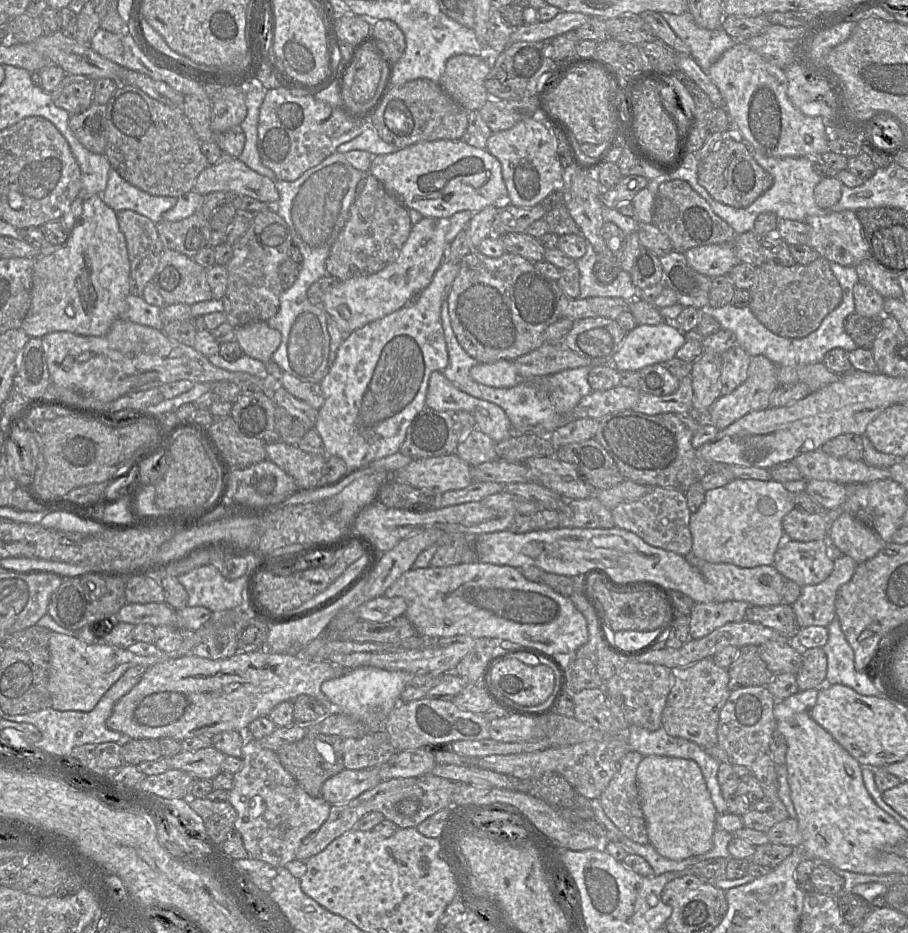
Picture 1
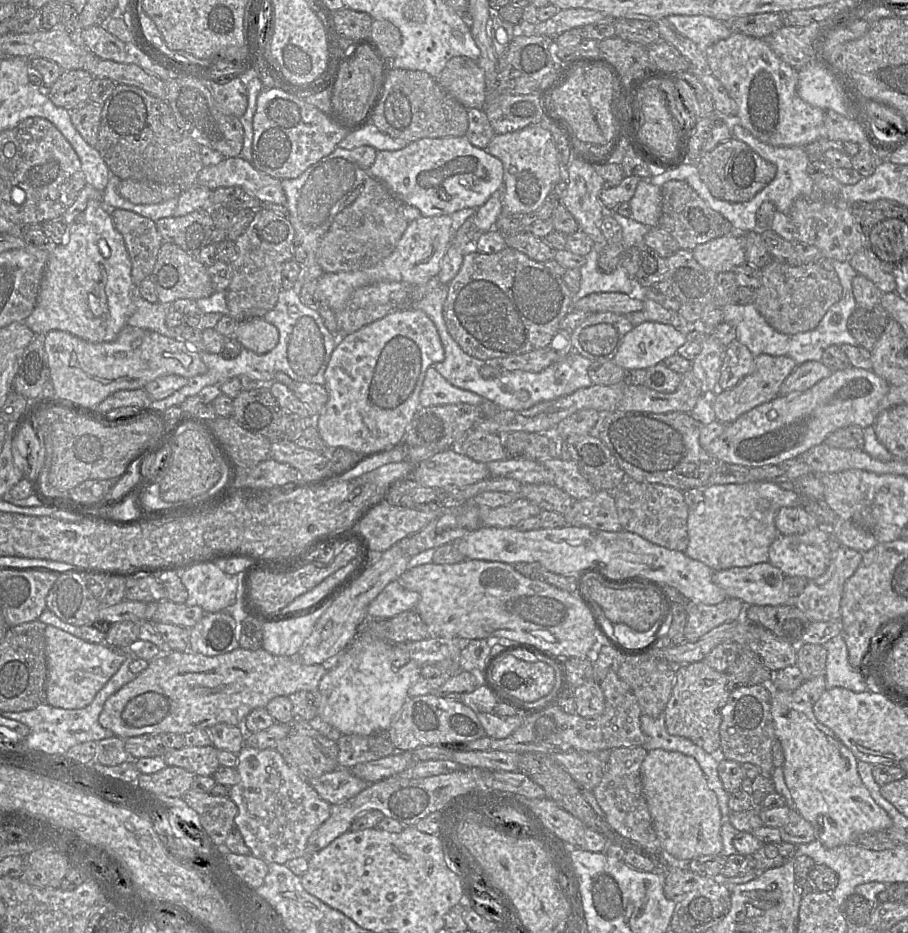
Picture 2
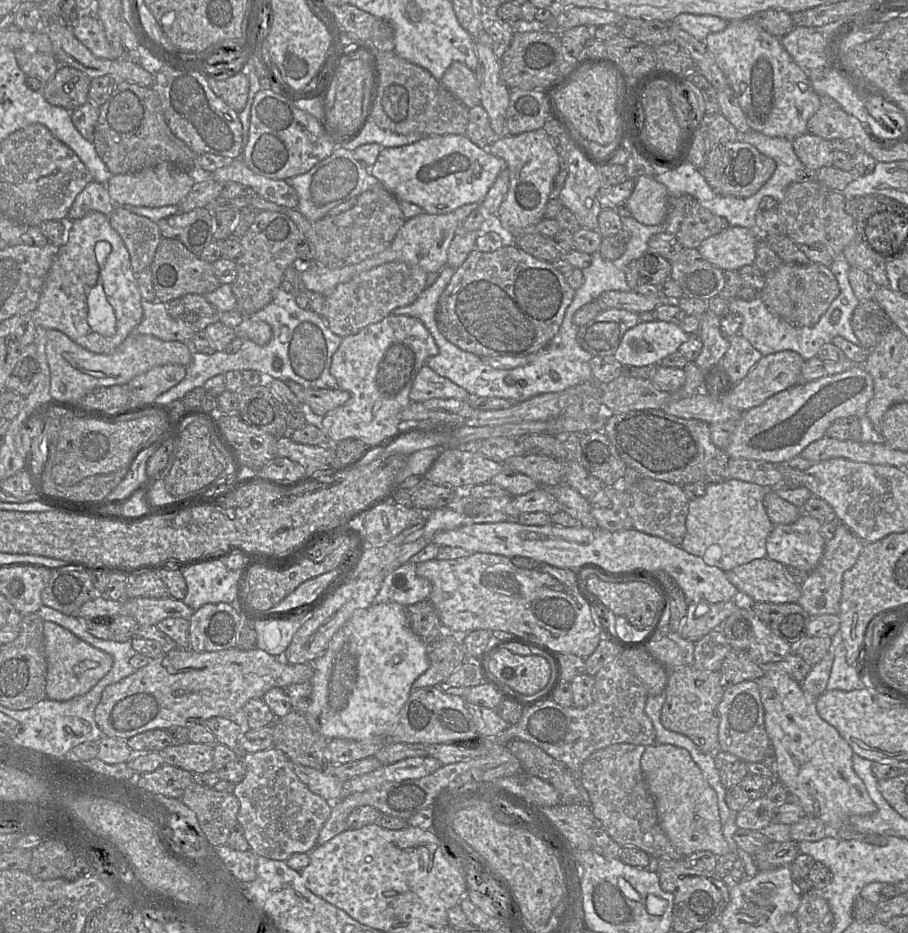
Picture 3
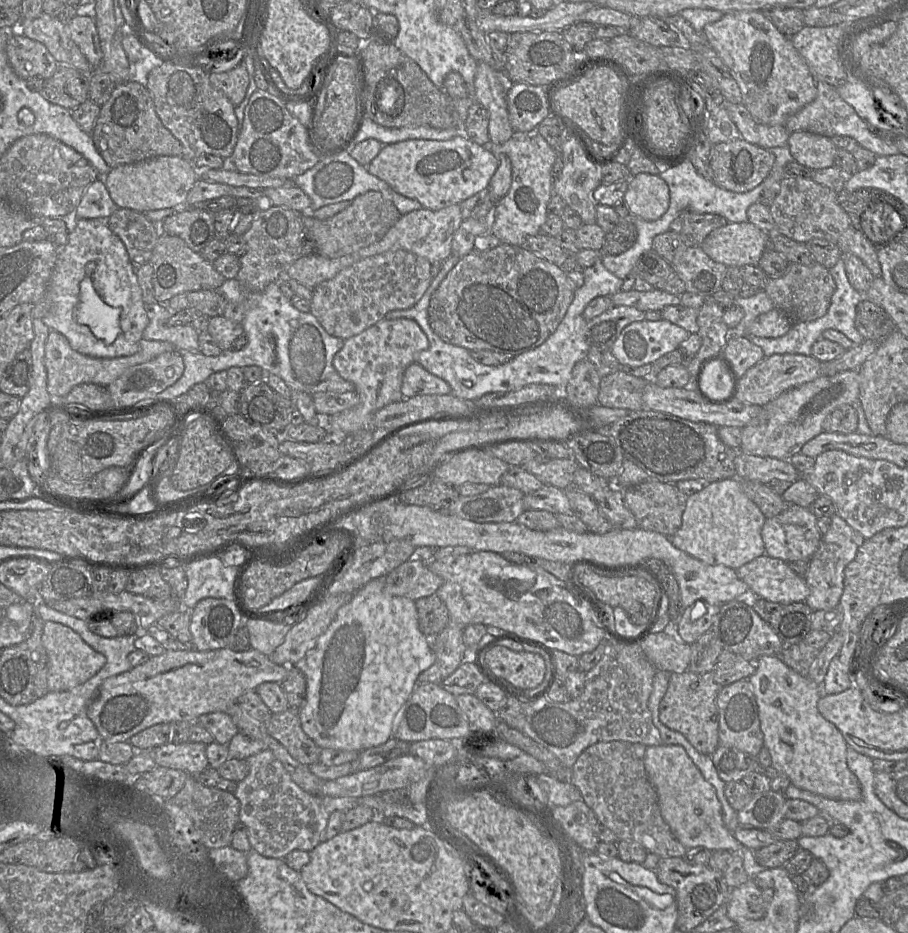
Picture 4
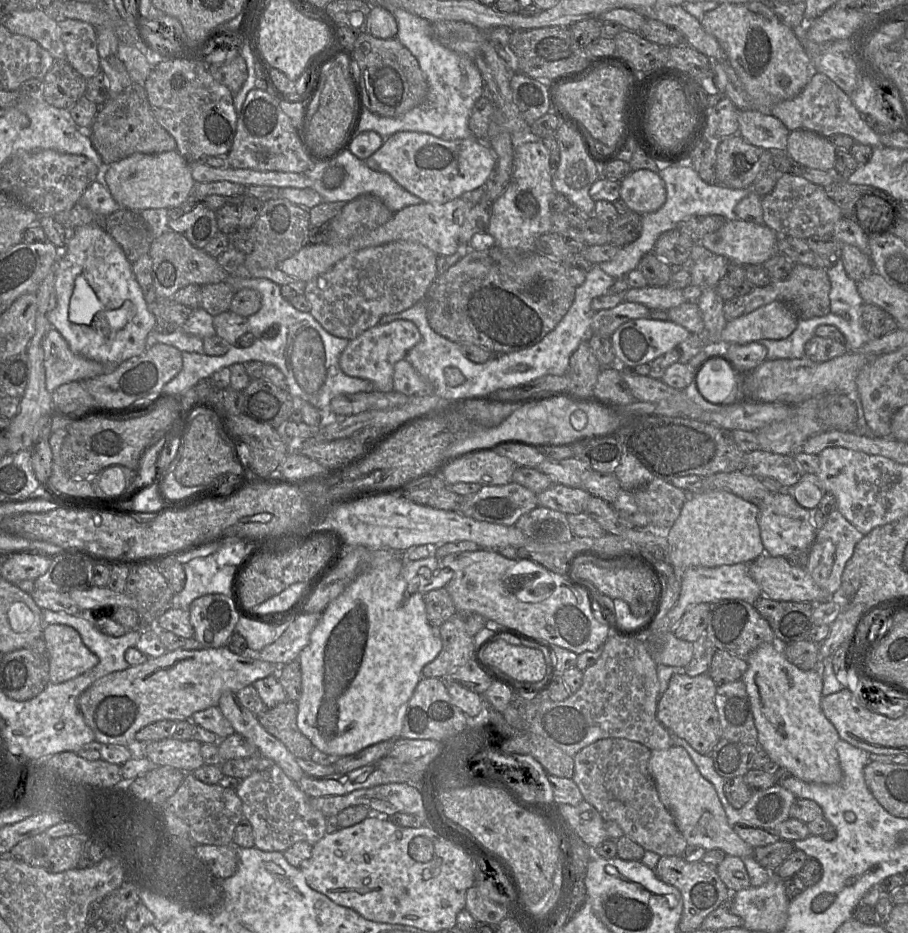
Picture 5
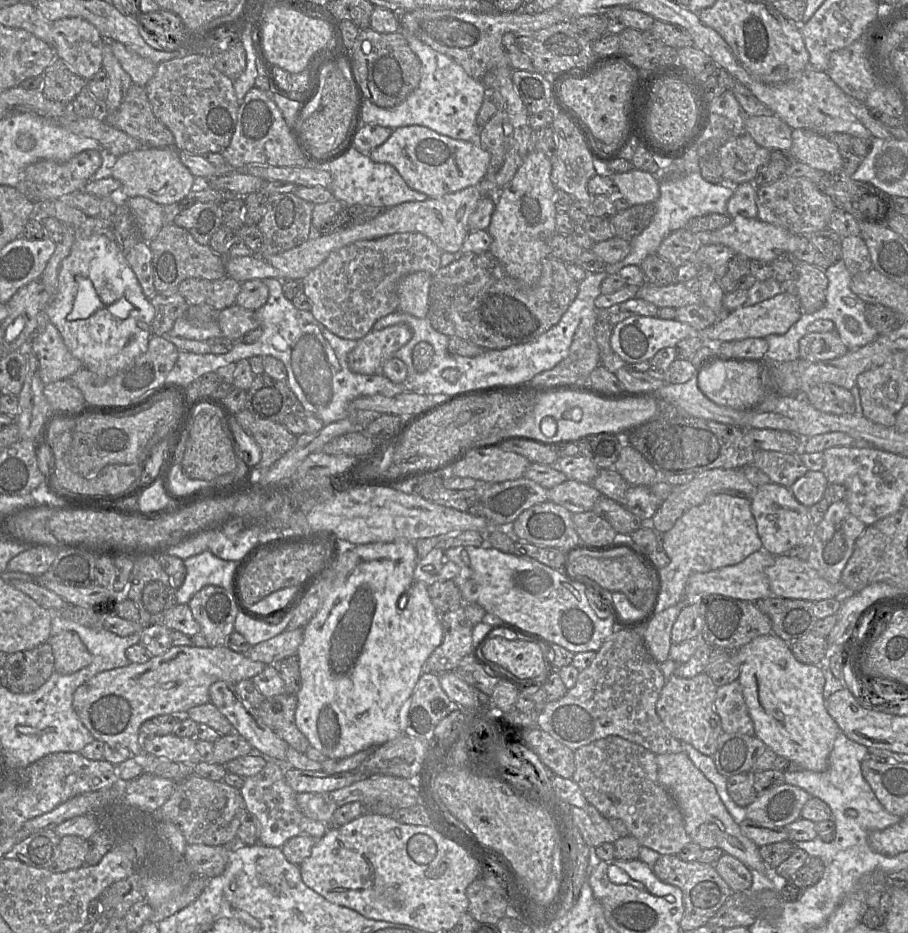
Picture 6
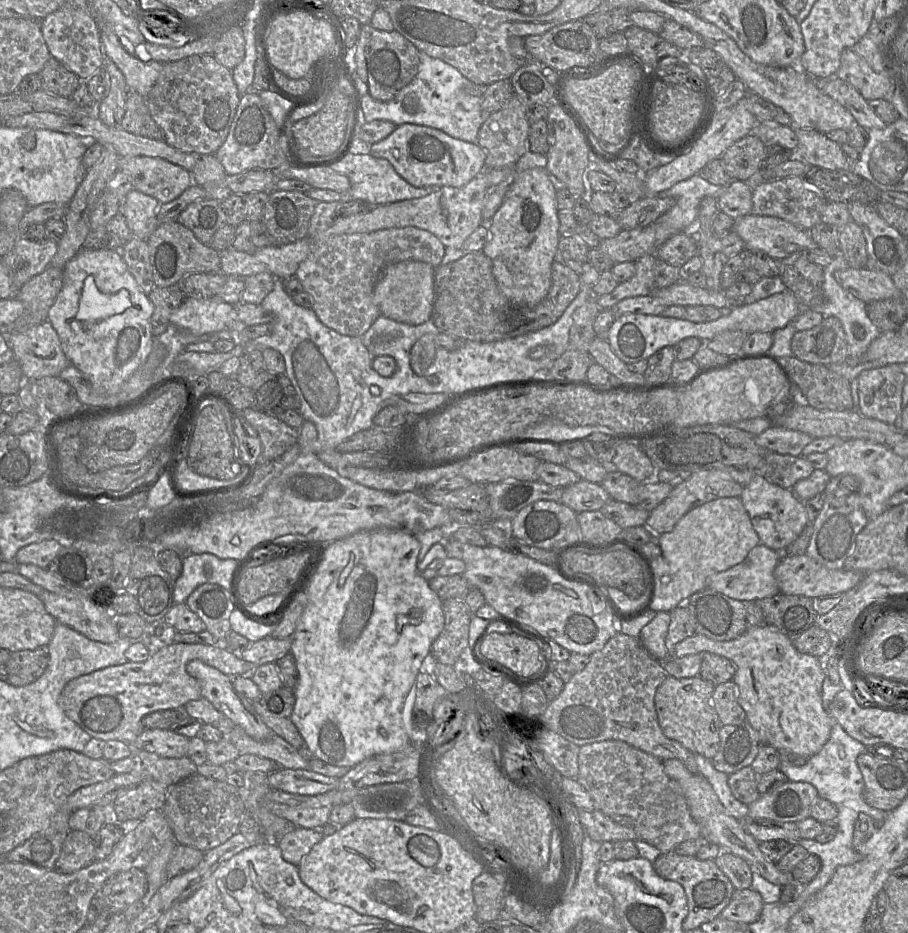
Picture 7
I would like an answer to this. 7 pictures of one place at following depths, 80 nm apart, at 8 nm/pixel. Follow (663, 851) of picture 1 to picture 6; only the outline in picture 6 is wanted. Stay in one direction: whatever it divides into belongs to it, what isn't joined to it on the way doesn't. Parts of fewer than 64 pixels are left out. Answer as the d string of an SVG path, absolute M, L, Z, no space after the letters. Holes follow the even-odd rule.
M684 752L656 755L658 766L658 781L670 794L680 809L685 831L691 842L698 844L702 849L720 848L749 869L755 869L761 874L773 879L772 870L767 867L759 848L753 841L744 836L724 804L722 803L715 786L704 774L695 767Z

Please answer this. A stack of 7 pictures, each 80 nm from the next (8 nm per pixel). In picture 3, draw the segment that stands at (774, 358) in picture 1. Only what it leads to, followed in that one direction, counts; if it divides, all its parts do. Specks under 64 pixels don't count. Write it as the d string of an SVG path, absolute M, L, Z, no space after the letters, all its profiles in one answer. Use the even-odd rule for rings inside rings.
M842 256L836 257L829 268L838 281L839 295L814 326L800 328L787 324L776 314L769 311L759 296L751 301L734 298L729 302L729 313L740 314L743 318L739 334L746 338L762 356L781 351L793 351L798 353L805 361L817 357L821 346L831 343L836 336L843 337L849 342L860 346L860 342L851 327L852 314L860 303L849 283L848 274L851 266Z

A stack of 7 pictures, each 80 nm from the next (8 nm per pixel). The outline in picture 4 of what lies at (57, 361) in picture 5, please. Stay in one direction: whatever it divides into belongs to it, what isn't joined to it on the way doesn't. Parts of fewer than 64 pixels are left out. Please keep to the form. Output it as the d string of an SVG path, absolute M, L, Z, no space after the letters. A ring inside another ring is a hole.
M50 331L45 343L45 367L47 371L47 390L52 399L63 398L73 387L92 383L107 387L129 367L148 362L165 352L176 350L167 341L141 339L140 348L131 356L116 358L94 358L73 350L65 336L56 331Z

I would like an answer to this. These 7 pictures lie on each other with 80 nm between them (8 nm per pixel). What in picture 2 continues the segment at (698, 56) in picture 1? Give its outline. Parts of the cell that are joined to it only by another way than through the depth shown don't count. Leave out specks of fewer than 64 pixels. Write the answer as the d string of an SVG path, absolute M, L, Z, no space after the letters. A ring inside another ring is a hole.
M670 15L666 18L682 35L692 40L702 53L706 53L712 44L732 34L724 21L709 16Z

